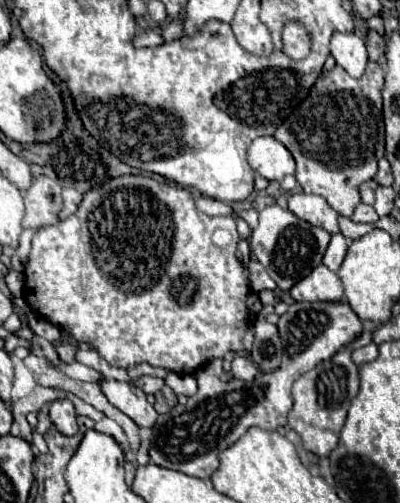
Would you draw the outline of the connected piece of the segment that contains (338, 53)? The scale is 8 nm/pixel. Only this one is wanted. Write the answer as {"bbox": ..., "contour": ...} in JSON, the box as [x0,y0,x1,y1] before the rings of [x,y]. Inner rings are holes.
{"bbox":[331,33,367,77],"contour":[[[333,33],[331,55],[351,77],[361,77],[367,67],[367,47],[355,33]]]}

